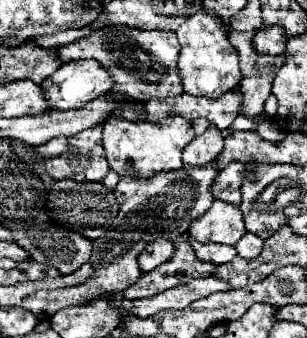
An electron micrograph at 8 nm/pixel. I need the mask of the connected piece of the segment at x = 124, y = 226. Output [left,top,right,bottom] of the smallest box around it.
[23,161,219,319]

